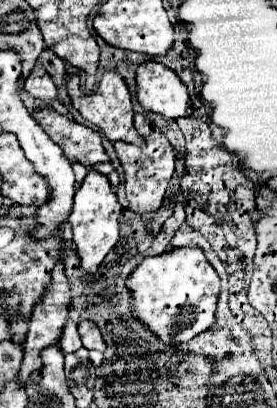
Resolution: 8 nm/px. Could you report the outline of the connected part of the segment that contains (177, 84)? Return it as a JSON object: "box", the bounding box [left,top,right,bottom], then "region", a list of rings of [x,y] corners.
{"box":[137,61,193,119],"region":[[[145,61],[137,69],[137,101],[143,109],[177,119],[193,113],[193,105],[185,83],[165,65]]]}

